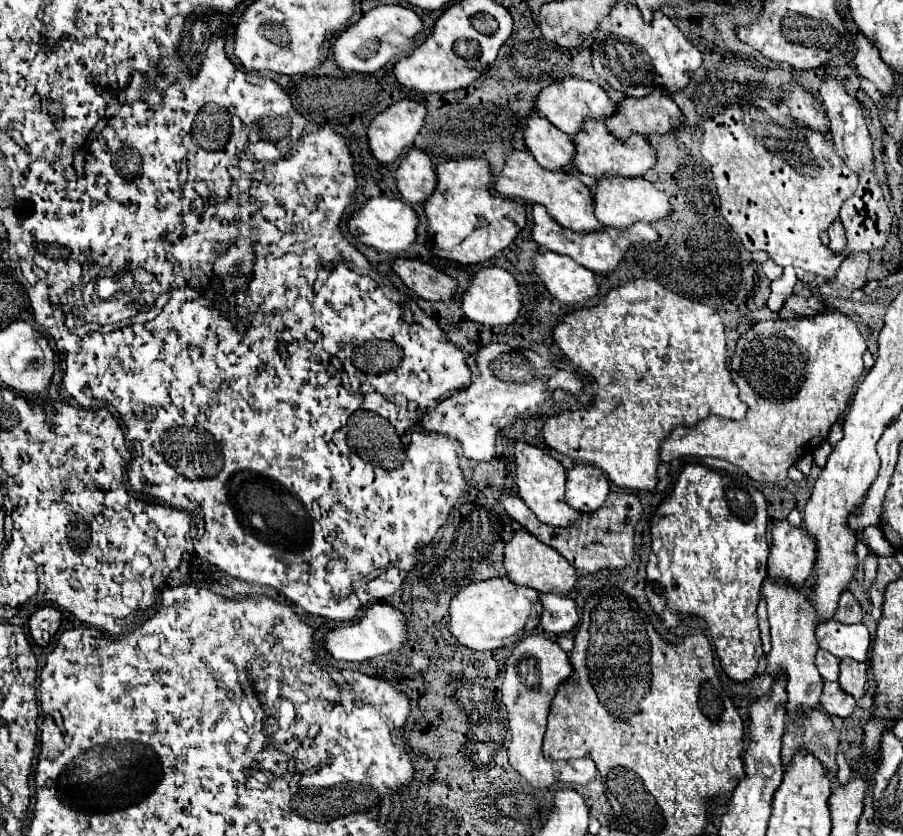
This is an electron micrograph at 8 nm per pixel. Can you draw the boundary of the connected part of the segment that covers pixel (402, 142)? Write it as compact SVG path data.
M413 99L393 103L375 117L367 131L371 153L381 163L395 161L419 135L427 117L427 107Z

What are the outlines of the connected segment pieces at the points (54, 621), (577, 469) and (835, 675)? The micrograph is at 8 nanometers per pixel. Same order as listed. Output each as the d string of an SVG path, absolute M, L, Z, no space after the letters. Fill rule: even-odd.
M41 607L39 611L35 611L29 619L29 633L33 641L41 647L47 647L61 627L61 619L63 615L55 607Z
M577 463L573 469L567 471L567 491L565 491L567 505L591 513L599 505L603 505L607 495L609 481L597 467Z
M819 649L817 651L815 665L817 665L817 669L819 669L819 673L821 673L823 679L837 681L839 679L839 663L841 663L841 659L837 659L835 655L827 653L825 649Z

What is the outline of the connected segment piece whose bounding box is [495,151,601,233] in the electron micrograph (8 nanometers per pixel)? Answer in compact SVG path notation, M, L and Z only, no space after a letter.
M515 151L507 157L505 169L501 171L499 179L495 181L497 193L511 197L511 199L527 199L531 203L539 203L547 209L549 217L555 217L559 225L565 229L575 229L577 233L591 231L591 229L601 229L599 221L595 221L595 205L591 205L591 191L587 185L583 185L577 177L565 175L565 173L555 173L549 169L543 169L535 157L527 151Z

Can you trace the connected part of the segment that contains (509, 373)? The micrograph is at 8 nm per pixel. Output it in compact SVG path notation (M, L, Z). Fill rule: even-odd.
M489 343L477 353L477 375L471 379L471 385L449 399L441 401L433 413L423 421L427 431L435 431L457 439L463 447L463 453L473 461L495 461L495 443L503 429L505 415L521 415L527 409L539 407L547 401L547 393L563 389L571 395L581 395L583 381L571 373L547 363L541 367L541 359L535 353L525 353L525 349L515 349L507 343Z

